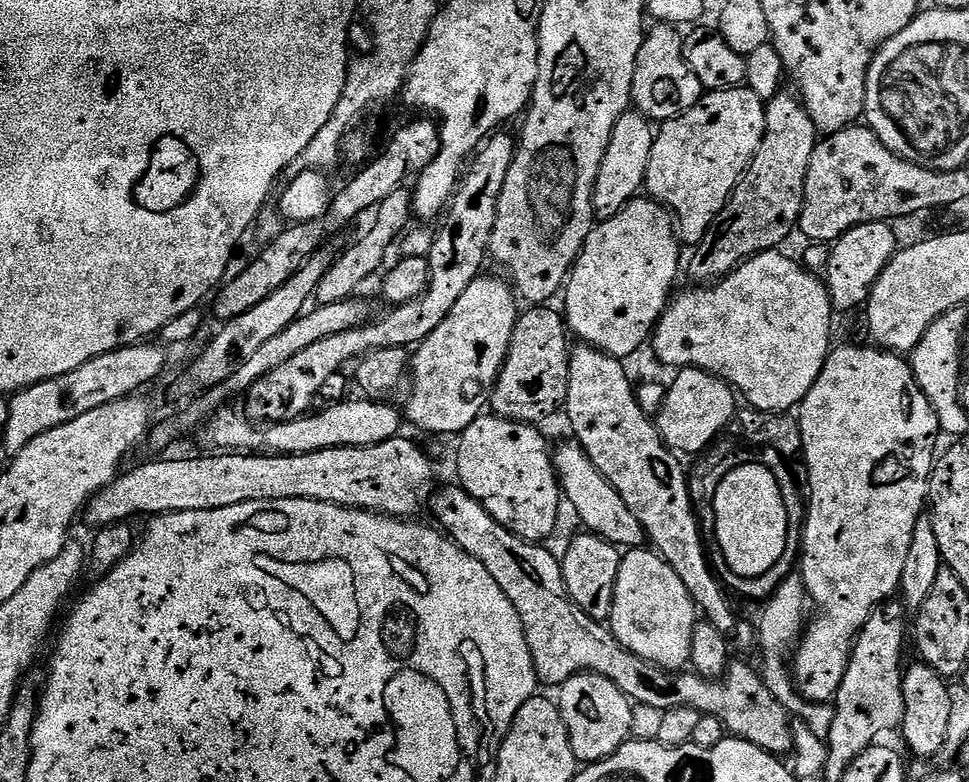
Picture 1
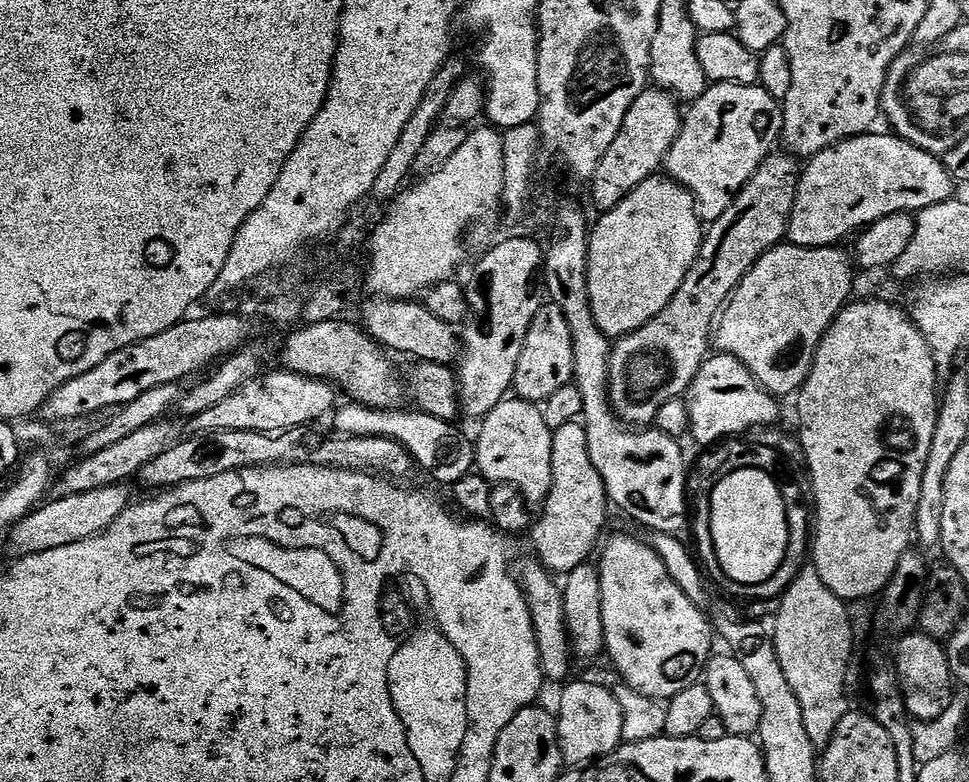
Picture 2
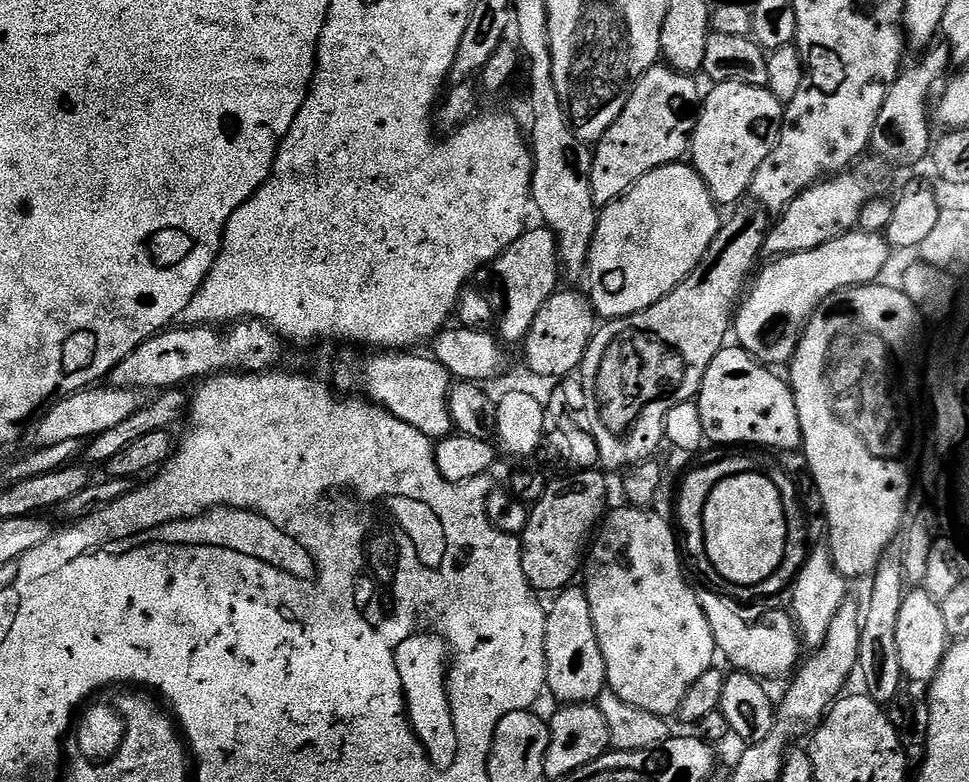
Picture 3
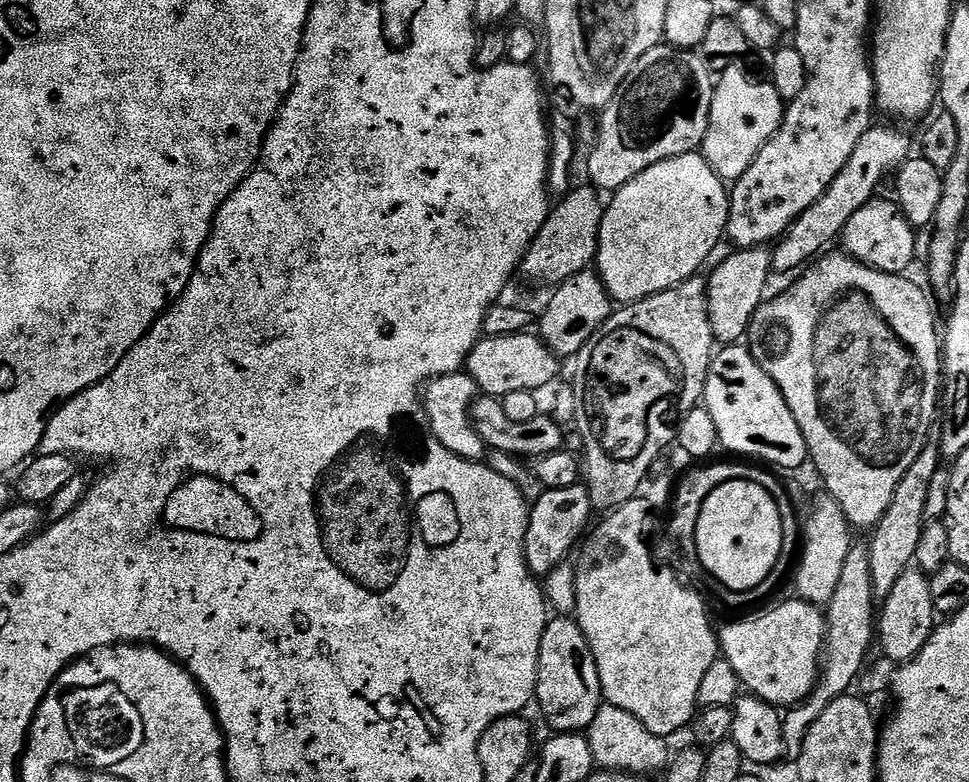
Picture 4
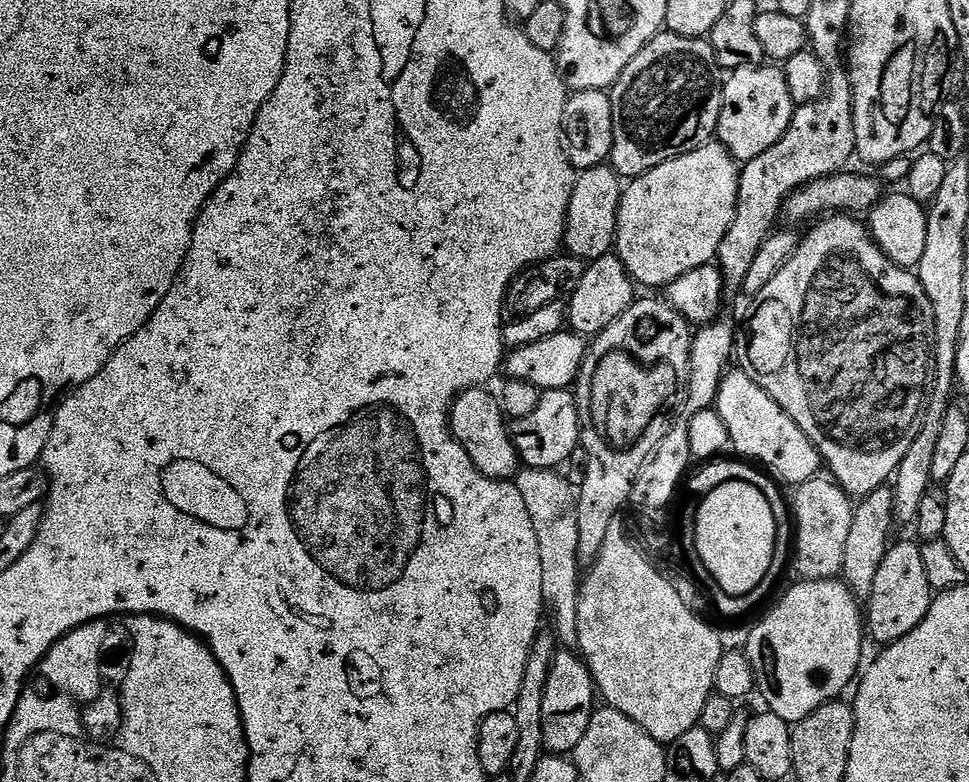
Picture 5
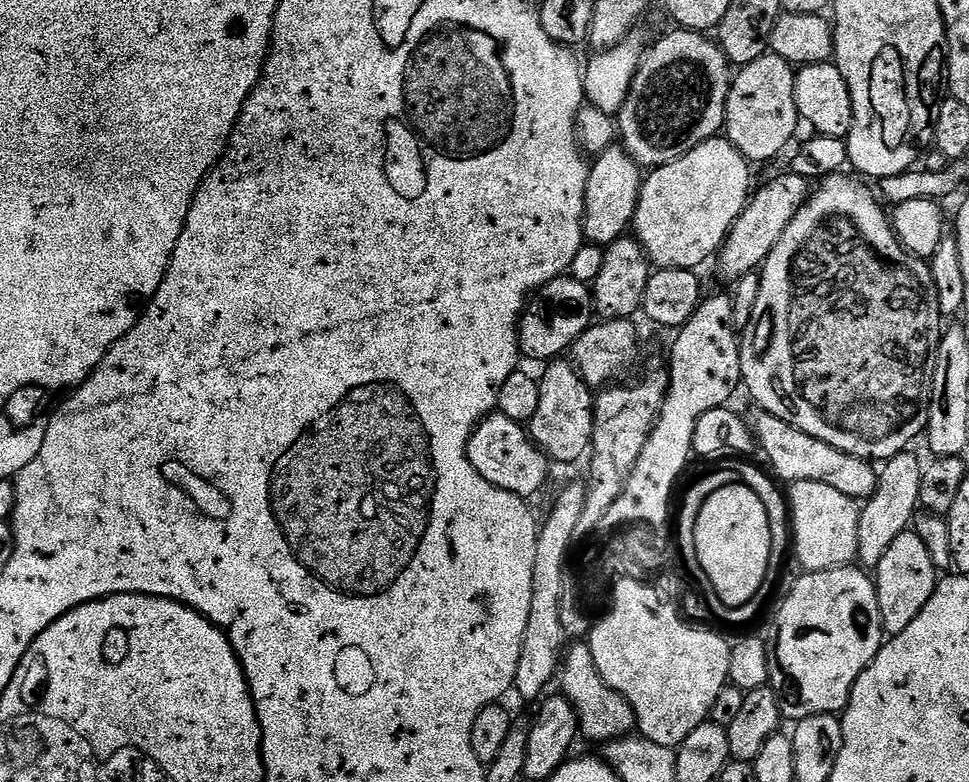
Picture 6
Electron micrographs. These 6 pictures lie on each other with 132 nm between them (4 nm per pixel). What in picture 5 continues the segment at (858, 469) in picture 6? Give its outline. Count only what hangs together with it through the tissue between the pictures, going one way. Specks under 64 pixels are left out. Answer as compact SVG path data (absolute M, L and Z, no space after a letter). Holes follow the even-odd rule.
M729 371L725 376L714 405L722 422L726 422L726 430L732 439L731 447L737 448L741 457L757 465L765 464L768 467L764 467L767 475L781 485L799 486L807 480L817 479L822 472L822 461L814 442L810 442L794 418L790 418L790 414L786 414L778 402L768 397L766 390L762 390L762 386L758 386L758 382L754 382L747 371L739 371Z

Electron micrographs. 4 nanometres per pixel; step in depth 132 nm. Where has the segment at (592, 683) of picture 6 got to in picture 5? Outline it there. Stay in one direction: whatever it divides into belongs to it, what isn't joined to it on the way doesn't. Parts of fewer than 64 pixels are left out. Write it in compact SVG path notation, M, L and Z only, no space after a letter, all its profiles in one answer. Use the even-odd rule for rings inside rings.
M524 468L514 483L525 500L526 510L538 536L542 561L542 594L545 607L554 622L553 635L557 643L572 650L578 646L578 602L580 601L580 567L578 552L578 499L575 487L560 476L560 472L545 468Z

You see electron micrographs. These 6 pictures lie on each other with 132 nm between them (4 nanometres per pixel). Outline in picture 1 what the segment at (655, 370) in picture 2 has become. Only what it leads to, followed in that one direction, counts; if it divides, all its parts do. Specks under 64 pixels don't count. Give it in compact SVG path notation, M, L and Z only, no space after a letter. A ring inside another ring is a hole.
M782 90L774 99L767 101L764 110L764 113L766 114L766 130L764 131L762 142L758 146L758 150L754 154L754 158L750 162L750 166L747 168L747 170L745 170L744 177L740 180L740 184L735 188L735 190L732 192L732 196L728 199L728 205L721 210L719 218L716 220L716 223L712 225L711 230L708 231L708 233L702 238L702 242L695 245L693 252L696 253L693 254L692 261L690 261L689 264L687 261L686 272L689 272L689 274L696 279L693 281L715 282L727 276L728 273L734 271L734 269L739 268L745 260L751 260L752 257L759 254L759 252L770 252L779 249L781 247L780 243L782 243L792 231L794 233L797 231L800 222L800 211L804 205L804 183L806 182L806 174L810 170L810 158L814 154L814 150L816 149L818 143L818 133L816 127L814 126L814 122L810 118L810 114L808 111L806 111L806 109L804 109L799 95L793 94L791 91L789 92L790 93L788 93L788 90Z

